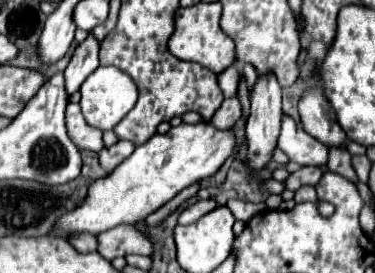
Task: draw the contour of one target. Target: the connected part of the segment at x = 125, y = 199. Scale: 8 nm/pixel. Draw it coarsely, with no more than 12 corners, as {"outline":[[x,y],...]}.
{"outline":[[180,123],[96,179],[66,235],[136,223],[214,175],[236,135]]}

